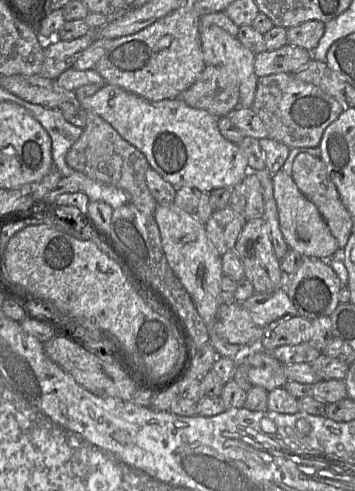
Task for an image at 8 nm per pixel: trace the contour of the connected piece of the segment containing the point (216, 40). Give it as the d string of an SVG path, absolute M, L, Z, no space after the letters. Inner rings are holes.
M215 25L201 28L200 36L206 66L224 66L234 71L239 81L239 107L252 108L259 78L254 70L255 54L246 48L237 37Z

